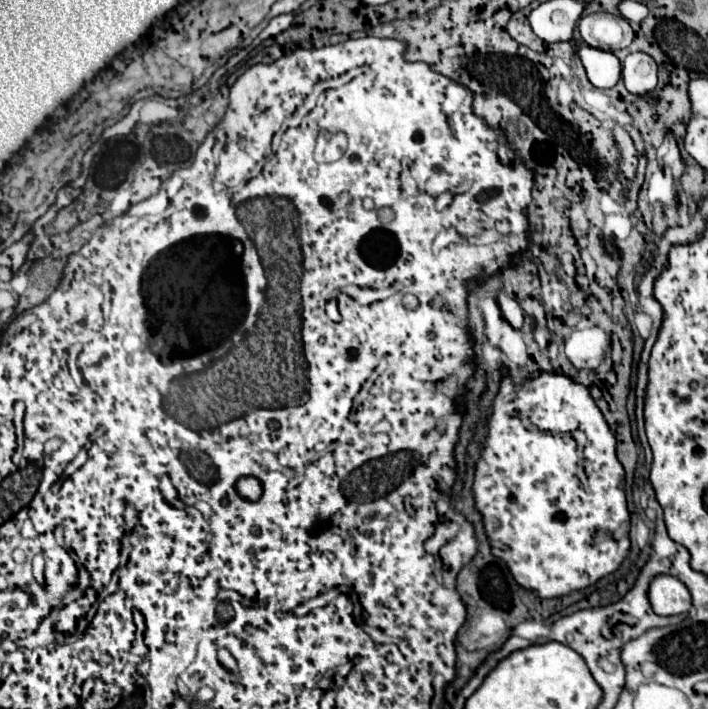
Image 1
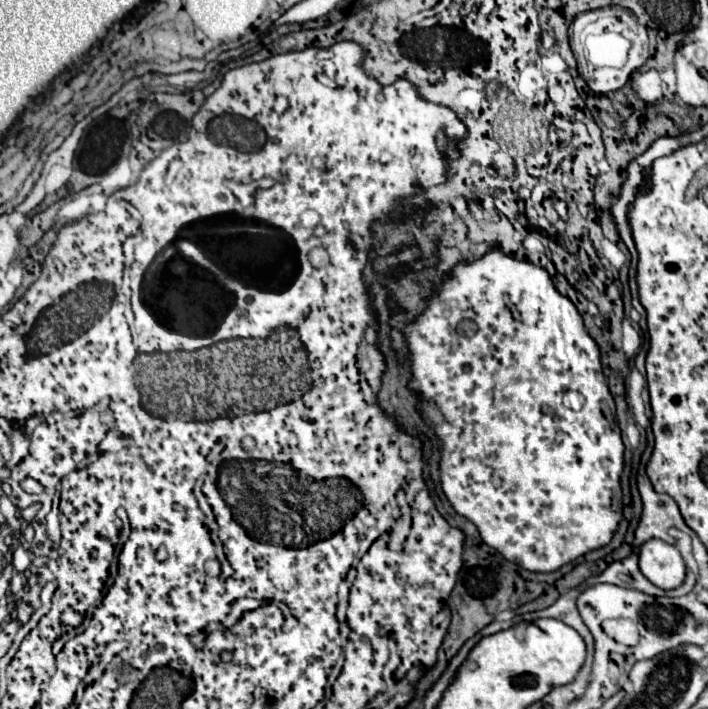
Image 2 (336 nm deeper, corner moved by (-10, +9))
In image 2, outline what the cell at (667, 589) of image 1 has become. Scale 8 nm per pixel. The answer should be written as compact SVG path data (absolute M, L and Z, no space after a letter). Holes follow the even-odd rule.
M652 538L640 546L638 566L658 588L678 588L686 576L686 564L674 544Z

